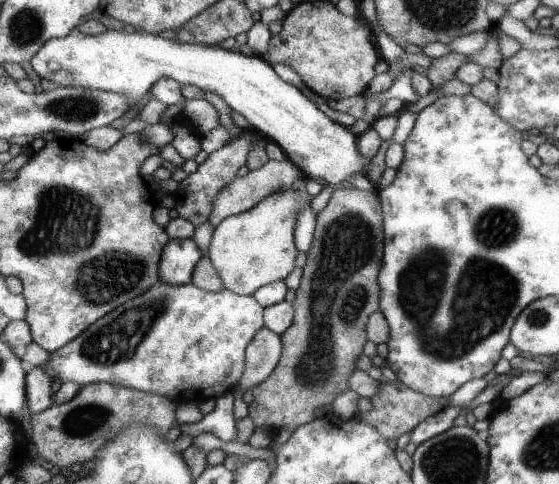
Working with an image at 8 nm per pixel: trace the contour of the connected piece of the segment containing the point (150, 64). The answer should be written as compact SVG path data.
M108 29L100 35L89 35L74 31L60 39L49 39L42 44L40 50L29 60L31 68L43 80L52 80L62 87L84 86L103 91L120 92L128 97L129 108L141 100L159 79L165 77L175 79L182 85L195 85L203 92L211 91L223 98L235 112L247 118L253 129L263 138L277 144L285 156L293 161L306 178L321 178L325 185L340 187L345 180L354 176L365 175L370 170L370 162L358 148L357 134L350 127L343 126L327 117L317 105L300 91L279 76L272 65L261 56L246 56L239 50L230 51L224 48L207 45L192 45L167 40L149 33L119 32Z

